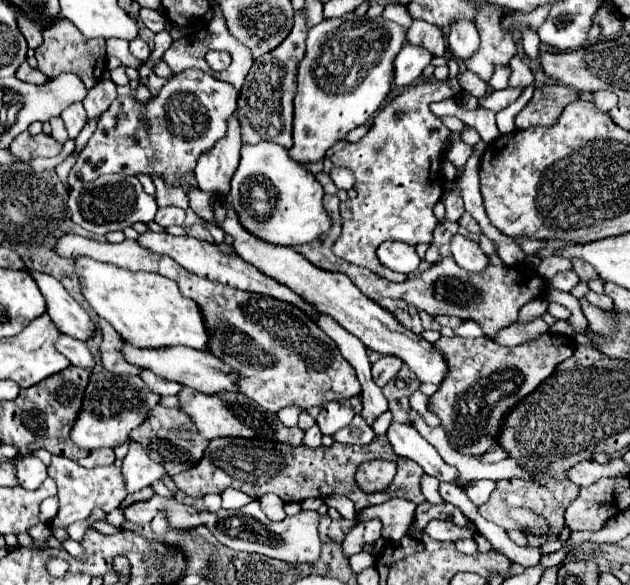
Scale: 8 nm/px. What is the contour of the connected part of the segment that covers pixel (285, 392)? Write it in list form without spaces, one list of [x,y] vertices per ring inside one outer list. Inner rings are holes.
[[[64,233],[54,245],[60,257],[86,255],[96,261],[114,263],[128,271],[158,273],[178,283],[180,293],[196,301],[202,311],[204,325],[208,331],[208,353],[216,355],[226,365],[232,365],[240,373],[240,393],[256,401],[266,411],[280,411],[296,405],[302,411],[324,405],[326,401],[340,401],[360,395],[360,383],[352,365],[342,357],[336,343],[296,305],[276,301],[274,297],[260,297],[260,293],[248,293],[208,281],[194,273],[188,273],[170,257],[148,253],[136,239],[122,243],[108,243],[88,239],[76,233]]]

